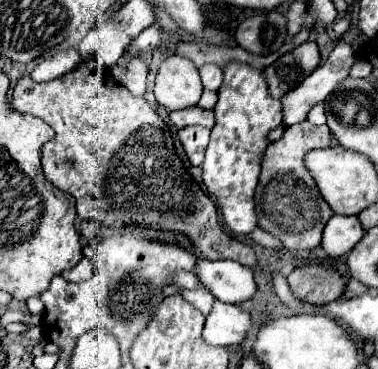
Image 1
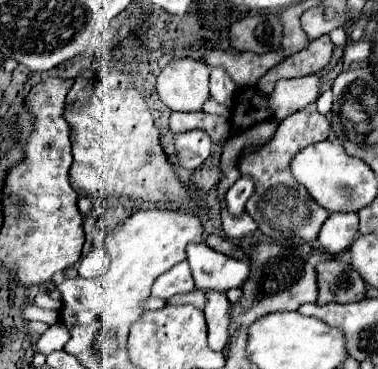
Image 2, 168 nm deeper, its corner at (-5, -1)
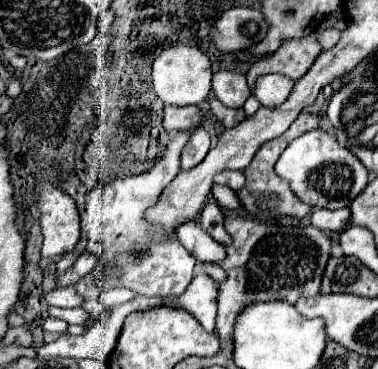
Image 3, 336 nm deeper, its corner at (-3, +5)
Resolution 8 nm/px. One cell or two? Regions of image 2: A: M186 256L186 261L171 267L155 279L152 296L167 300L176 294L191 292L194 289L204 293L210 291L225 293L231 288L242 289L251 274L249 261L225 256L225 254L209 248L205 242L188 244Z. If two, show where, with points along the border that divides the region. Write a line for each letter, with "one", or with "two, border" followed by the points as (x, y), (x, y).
A: two, border (186, 261), (192, 275), (194, 288)

